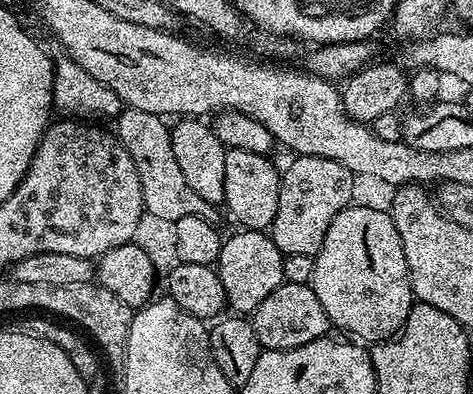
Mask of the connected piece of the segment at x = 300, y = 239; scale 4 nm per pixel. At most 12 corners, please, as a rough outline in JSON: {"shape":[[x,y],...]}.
{"shape":[[291,158],[270,226],[285,255],[315,257],[357,178]]}

